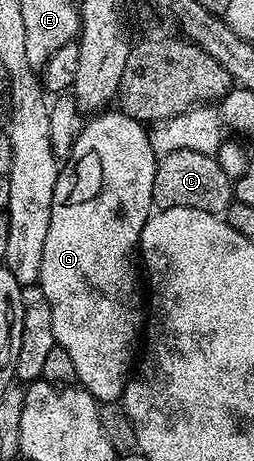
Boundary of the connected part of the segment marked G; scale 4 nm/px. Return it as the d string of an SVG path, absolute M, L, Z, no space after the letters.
M106 110L90 120L93 121L82 127L69 159L57 173L39 283L51 305L51 330L55 330L56 344L63 346L71 357L77 384L101 404L111 404L124 397L125 381L139 352L139 333L143 328L139 245L143 226L155 208L153 187L159 158L149 141L146 125L135 118L120 110Z

